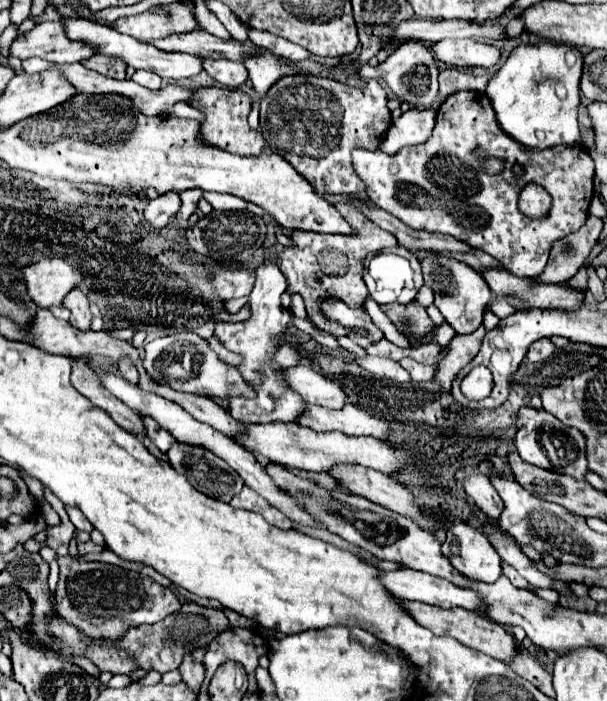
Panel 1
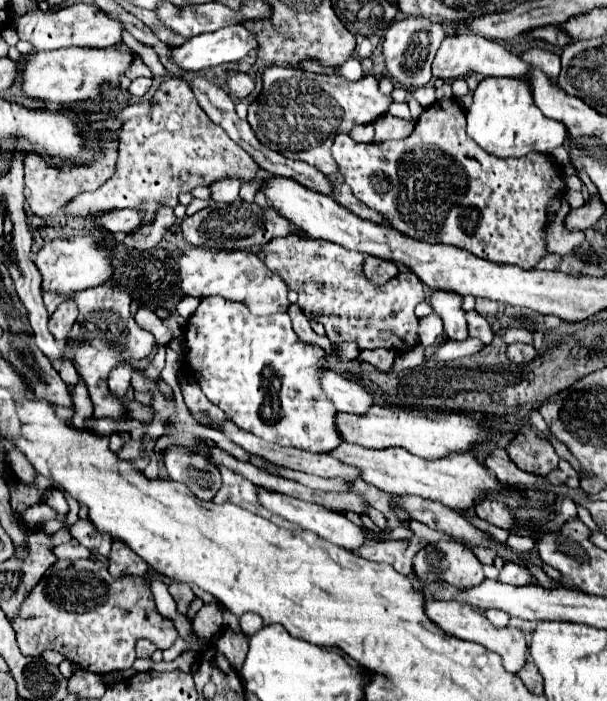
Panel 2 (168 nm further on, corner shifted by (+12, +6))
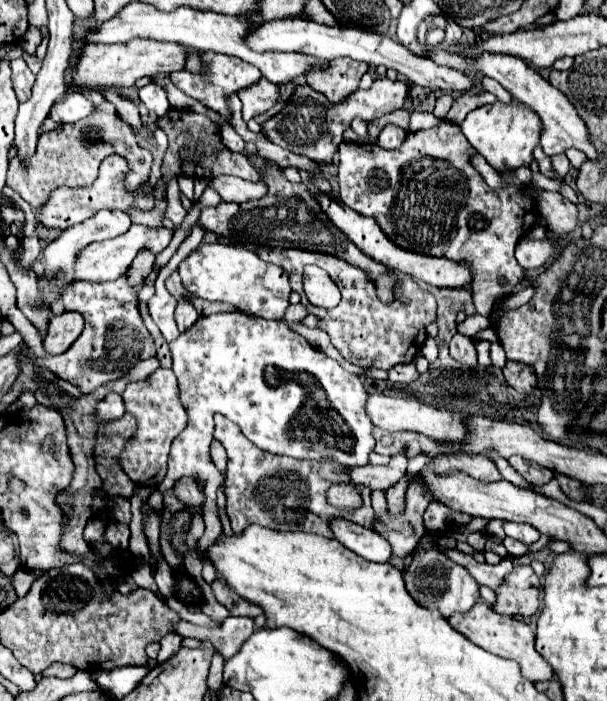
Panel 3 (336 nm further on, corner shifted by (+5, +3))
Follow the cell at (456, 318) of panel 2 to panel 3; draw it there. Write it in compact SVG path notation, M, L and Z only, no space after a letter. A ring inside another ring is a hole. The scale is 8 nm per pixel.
M455 334L453 340L449 342L449 352L451 356L461 362L463 366L469 366L469 368L475 368L477 366L477 350L475 350L475 342L469 338L469 336L463 336L463 334Z

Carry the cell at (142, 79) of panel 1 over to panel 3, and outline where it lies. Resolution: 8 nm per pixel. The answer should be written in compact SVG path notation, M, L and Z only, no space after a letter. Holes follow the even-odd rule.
M147 84L147 86L143 86L141 90L139 90L139 98L141 98L141 102L149 108L149 110L153 110L157 116L163 116L163 112L167 112L167 106L169 106L169 100L167 100L167 94L165 94L165 90L161 88L161 86L157 86L157 84Z

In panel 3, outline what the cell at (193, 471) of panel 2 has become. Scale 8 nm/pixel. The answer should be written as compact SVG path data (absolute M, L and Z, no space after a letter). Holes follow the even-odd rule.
M179 478L179 480L175 482L175 486L173 486L173 494L175 494L183 504L187 504L187 506L191 504L193 508L199 508L199 506L203 504L203 500L205 500L199 482L193 480L193 478Z

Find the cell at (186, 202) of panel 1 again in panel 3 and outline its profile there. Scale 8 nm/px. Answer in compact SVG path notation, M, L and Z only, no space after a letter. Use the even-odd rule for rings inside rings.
M123 274L119 280L113 282L97 282L89 284L77 280L63 290L63 304L65 310L81 312L85 318L83 334L73 342L73 346L63 352L61 356L39 358L37 362L49 368L59 378L79 386L85 394L95 392L99 386L111 382L111 378L125 376L133 364L139 360L155 356L153 336L145 328L141 314L139 314L139 292L143 284L129 284L129 276Z

